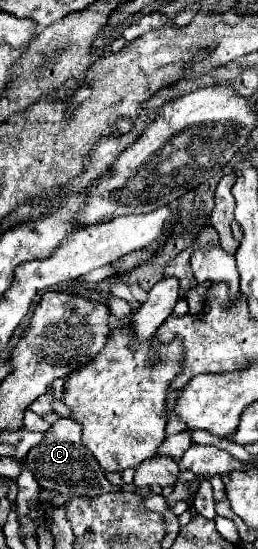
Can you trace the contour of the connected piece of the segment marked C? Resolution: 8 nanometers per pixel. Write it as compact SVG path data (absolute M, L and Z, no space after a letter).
M59 418L43 436L43 440L29 450L25 466L35 472L35 478L39 480L41 488L47 490L59 490L67 496L99 496L103 492L119 490L119 486L111 484L95 456L83 446L81 442L81 424L77 424L73 418Z

